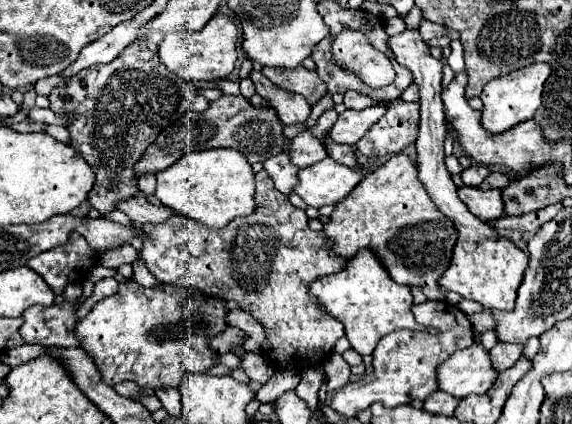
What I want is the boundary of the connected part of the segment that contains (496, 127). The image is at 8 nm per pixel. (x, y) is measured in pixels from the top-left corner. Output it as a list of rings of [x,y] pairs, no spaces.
[[[536,63],[518,71],[512,71],[504,77],[492,79],[480,99],[484,101],[484,109],[482,109],[482,125],[486,131],[490,133],[502,133],[522,121],[530,121],[534,117],[534,111],[540,107],[542,103],[542,89],[544,89],[544,81],[548,79],[552,67],[548,63]]]

